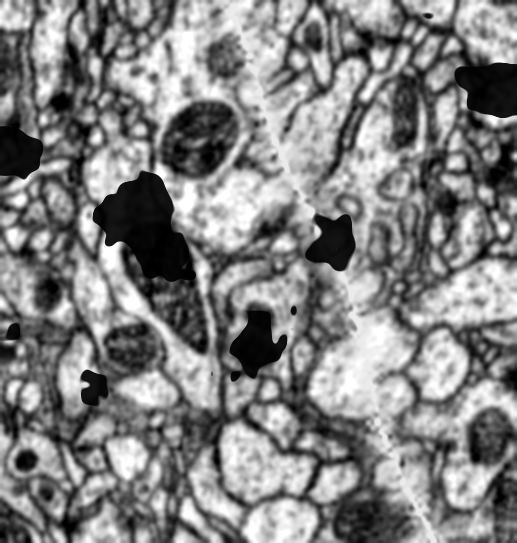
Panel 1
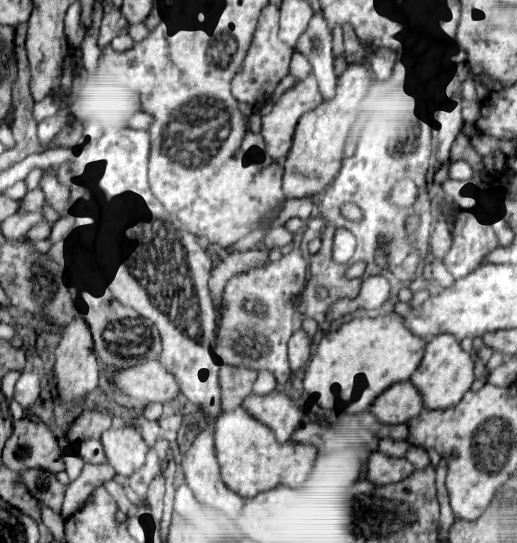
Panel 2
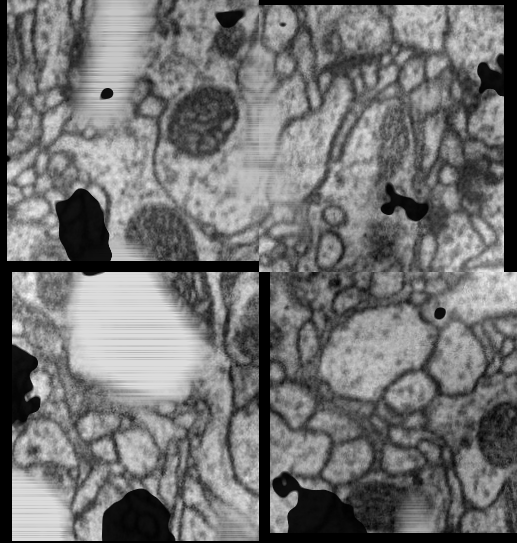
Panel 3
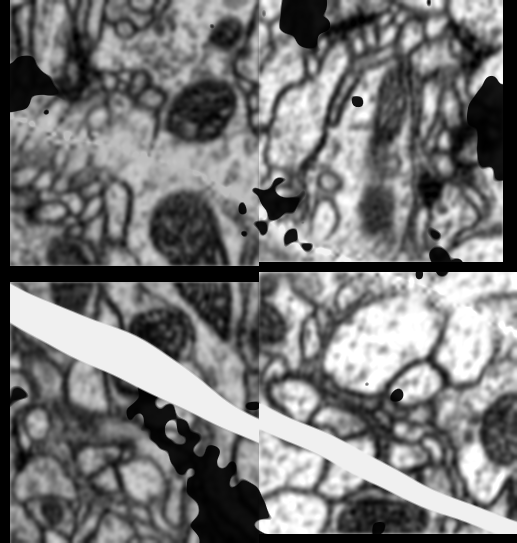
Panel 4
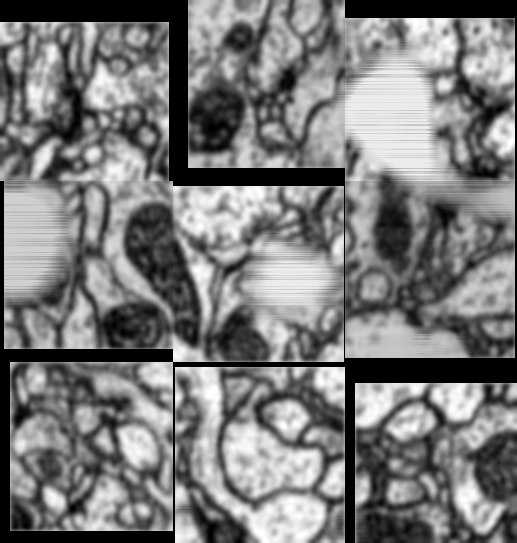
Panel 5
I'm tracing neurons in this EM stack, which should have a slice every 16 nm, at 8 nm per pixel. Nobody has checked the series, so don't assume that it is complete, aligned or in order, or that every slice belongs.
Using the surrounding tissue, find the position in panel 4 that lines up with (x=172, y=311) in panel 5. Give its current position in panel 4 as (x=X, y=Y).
(x=198, y=316)

